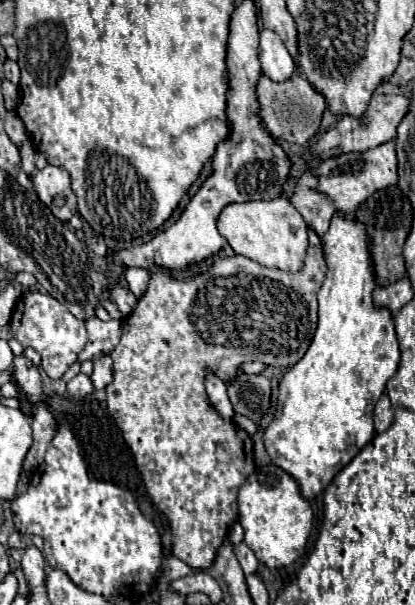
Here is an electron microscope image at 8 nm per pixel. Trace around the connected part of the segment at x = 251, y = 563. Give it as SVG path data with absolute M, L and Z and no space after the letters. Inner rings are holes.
M245 543L235 545L235 555L237 555L237 561L239 561L239 565L241 565L241 569L243 569L245 575L253 575L257 571L259 561L257 561L257 557L253 555L253 551Z

